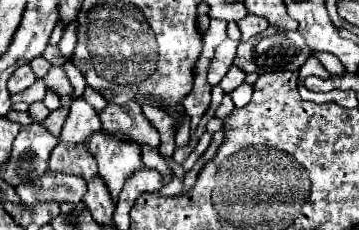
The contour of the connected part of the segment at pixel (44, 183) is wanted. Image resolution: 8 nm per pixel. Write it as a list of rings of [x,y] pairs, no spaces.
[[[47,172],[43,178],[39,178],[35,186],[17,186],[17,194],[27,208],[39,202],[77,204],[83,200],[85,192],[87,192],[87,184],[79,176],[53,174],[53,172]]]

